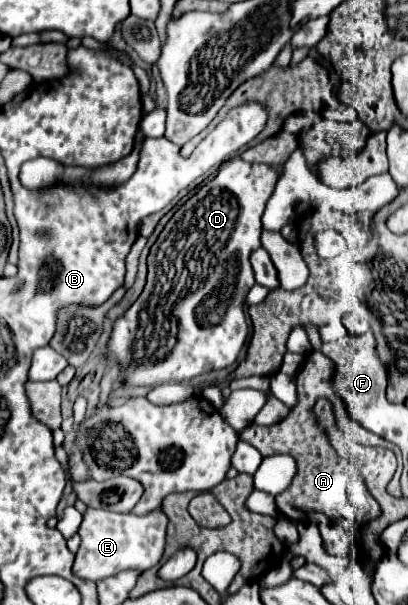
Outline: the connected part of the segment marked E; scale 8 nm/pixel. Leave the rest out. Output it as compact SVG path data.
M87 507L87 511L83 513L83 523L79 527L81 547L75 555L73 573L89 581L99 581L125 569L145 571L161 561L165 549L165 527L167 517L161 509L155 509L147 515L135 515Z

